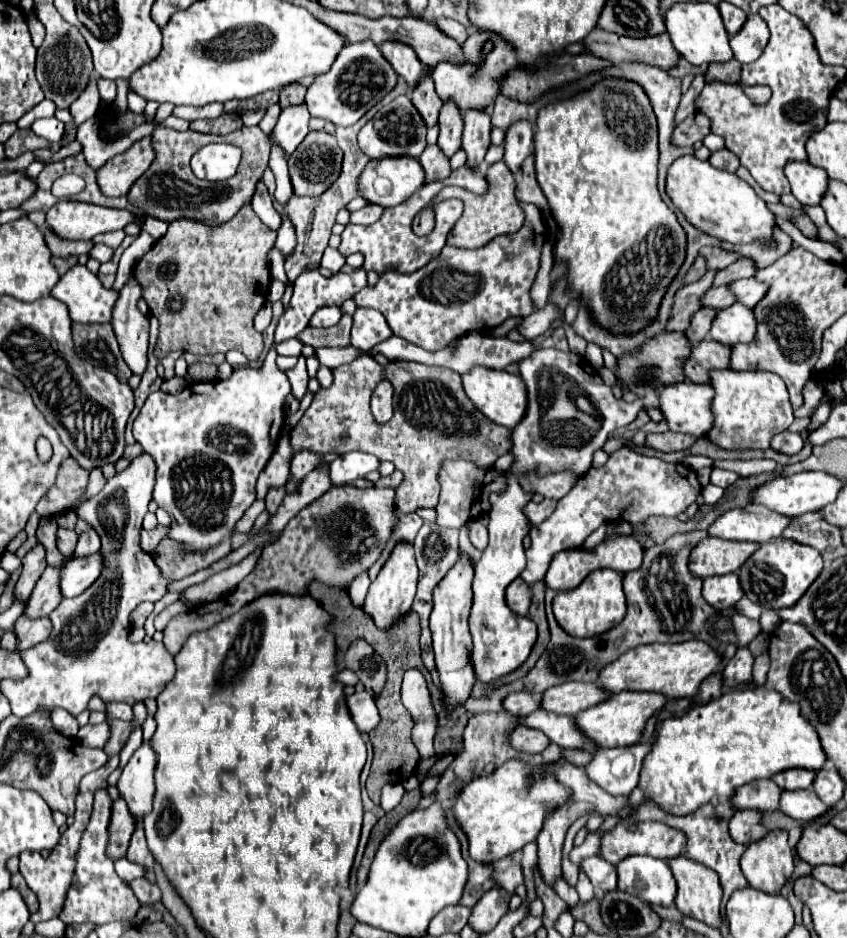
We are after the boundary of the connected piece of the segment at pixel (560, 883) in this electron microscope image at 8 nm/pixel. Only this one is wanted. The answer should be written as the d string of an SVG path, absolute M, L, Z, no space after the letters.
M561 876L557 882L555 882L553 889L562 898L569 909L579 903L579 896L576 889L570 886Z

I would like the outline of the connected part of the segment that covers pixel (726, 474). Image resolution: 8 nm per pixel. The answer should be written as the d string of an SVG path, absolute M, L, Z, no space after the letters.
M713 468L713 472L711 472L711 484L721 486L721 488L729 488L739 478L741 478L739 474L729 472L729 470L721 470L721 468Z

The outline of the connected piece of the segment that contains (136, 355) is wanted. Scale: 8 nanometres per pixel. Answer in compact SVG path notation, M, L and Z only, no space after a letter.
M131 276L119 290L117 304L113 306L113 332L117 336L123 360L133 374L143 374L147 368L147 346L149 346L149 320L137 308L143 294L139 280Z

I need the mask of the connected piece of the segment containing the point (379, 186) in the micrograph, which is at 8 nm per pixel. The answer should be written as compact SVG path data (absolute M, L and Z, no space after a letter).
M397 156L369 160L359 176L359 194L369 202L391 208L423 186L425 172L415 158Z

